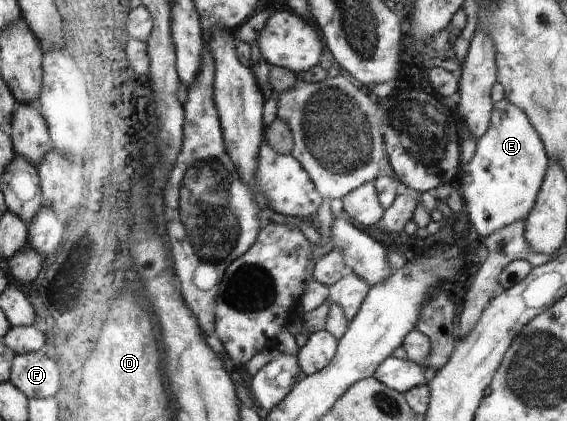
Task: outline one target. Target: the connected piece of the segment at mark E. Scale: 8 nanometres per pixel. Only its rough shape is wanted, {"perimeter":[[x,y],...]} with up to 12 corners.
{"perimeter":[[503,98],[457,184],[489,236],[531,212],[549,166]]}

